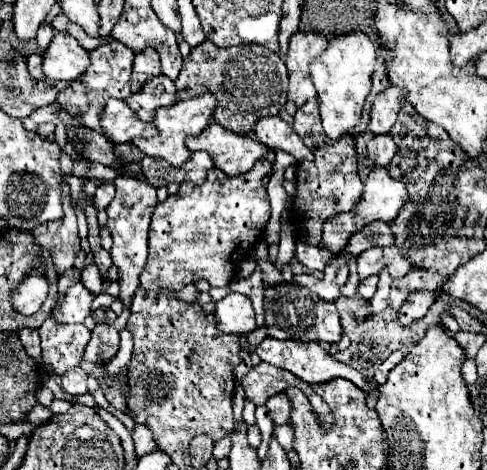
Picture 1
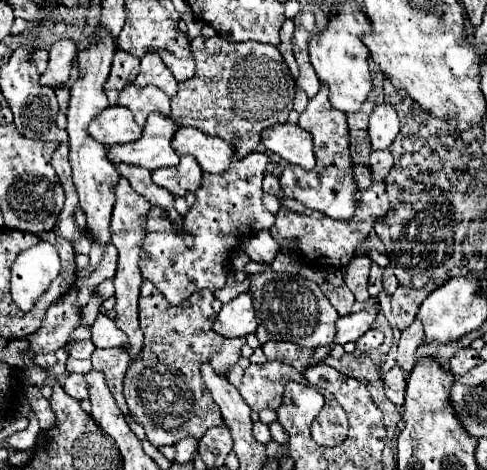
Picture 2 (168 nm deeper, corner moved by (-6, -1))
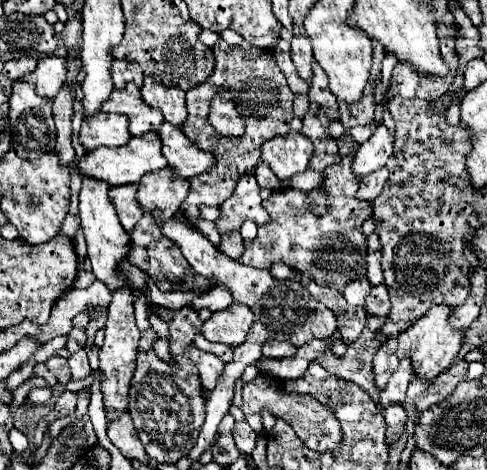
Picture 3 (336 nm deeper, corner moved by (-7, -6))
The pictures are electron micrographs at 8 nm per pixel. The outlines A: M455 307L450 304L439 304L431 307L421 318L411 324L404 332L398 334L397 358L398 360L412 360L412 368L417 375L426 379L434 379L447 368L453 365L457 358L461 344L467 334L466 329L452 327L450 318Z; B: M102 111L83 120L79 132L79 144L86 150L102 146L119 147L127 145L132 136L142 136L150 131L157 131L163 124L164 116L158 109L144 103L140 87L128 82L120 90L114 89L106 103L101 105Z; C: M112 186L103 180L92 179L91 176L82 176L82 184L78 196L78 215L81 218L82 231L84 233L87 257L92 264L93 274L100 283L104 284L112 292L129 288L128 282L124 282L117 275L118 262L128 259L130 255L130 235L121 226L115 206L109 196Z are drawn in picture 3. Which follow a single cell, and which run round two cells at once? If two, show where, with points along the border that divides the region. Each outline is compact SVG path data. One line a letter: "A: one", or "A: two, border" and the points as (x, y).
A: one
B: two, border (101, 111), (124, 114), (128, 119), (128, 131), (132, 135)
C: one

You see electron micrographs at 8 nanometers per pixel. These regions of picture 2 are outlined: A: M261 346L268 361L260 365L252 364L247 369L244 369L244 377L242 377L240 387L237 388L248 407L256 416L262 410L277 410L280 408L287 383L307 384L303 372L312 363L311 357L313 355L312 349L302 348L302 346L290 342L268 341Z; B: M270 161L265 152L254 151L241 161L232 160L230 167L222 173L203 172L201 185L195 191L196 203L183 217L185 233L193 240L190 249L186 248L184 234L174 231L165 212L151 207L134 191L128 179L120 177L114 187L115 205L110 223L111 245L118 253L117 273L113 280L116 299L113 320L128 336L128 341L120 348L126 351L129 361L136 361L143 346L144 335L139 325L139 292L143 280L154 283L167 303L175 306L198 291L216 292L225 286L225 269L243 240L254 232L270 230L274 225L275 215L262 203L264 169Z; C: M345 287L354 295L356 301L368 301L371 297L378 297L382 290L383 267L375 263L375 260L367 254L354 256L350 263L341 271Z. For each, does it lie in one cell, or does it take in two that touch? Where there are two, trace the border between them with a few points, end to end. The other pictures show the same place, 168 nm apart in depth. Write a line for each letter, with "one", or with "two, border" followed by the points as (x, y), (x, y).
A: two, border (268, 360), (279, 360), (290, 364), (302, 372)
B: two, border (151, 207), (146, 212), (138, 259), (138, 269), (143, 279)
C: two, border (372, 259), (366, 288), (370, 297)

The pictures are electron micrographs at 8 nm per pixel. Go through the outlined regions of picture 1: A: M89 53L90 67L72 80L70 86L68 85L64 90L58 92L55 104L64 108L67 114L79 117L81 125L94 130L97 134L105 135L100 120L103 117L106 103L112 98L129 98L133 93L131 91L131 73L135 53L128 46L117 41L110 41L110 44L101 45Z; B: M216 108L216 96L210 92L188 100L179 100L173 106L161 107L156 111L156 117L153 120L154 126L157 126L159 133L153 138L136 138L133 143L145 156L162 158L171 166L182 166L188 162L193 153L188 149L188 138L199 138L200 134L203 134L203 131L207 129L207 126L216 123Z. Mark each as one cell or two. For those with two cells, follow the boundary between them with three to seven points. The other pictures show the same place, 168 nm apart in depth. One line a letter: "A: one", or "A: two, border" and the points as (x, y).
A: one
B: one

